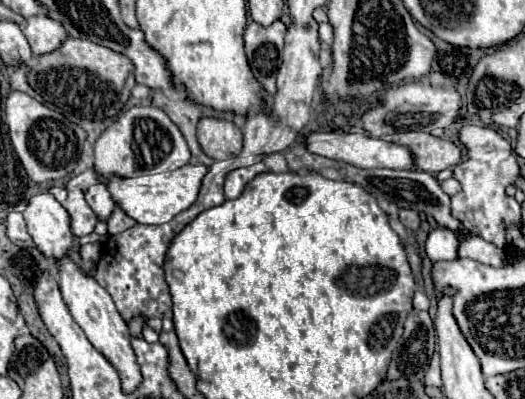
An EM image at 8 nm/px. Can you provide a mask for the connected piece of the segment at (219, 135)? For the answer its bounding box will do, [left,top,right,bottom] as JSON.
[198,118,242,160]

